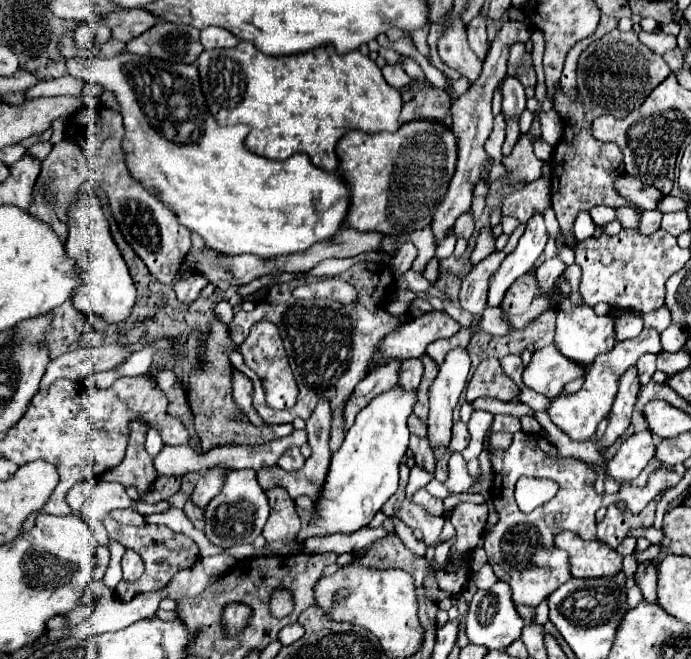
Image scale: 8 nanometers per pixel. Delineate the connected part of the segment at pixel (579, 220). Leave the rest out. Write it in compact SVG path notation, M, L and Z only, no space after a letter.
M580 212L576 216L576 220L574 220L574 236L576 236L576 240L582 242L586 238L592 238L594 232L596 232L596 226L594 226L590 214L588 212Z

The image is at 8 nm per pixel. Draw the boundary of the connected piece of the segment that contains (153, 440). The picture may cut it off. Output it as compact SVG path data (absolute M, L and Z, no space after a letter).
M152 428L148 430L148 436L146 436L146 444L144 444L144 448L148 450L148 454L154 458L160 450L162 450L162 440L160 440L160 436L156 436L156 432L152 432Z

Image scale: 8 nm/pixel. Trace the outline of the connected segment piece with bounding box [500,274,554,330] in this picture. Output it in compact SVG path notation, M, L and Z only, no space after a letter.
M524 274L520 276L520 280L516 280L516 284L512 284L512 288L508 288L500 306L504 310L504 318L508 320L510 328L520 330L542 312L548 312L552 304L554 294L544 296L536 284L536 276Z

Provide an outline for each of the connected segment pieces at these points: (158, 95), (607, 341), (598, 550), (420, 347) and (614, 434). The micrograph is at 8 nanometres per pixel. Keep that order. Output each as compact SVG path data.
M122 52L114 58L70 58L66 60L66 68L70 75L85 83L98 84L98 86L102 86L102 90L114 94L114 98L120 106L120 114L124 118L124 126L138 126L138 128L124 128L122 150L124 150L124 160L126 160L126 168L128 168L130 176L136 176L136 180L142 184L142 188L152 192L164 206L168 206L176 214L176 218L182 226L200 234L204 238L204 242L212 244L212 248L216 248L218 252L252 252L254 256L282 256L282 254L302 252L302 250L310 248L314 242L330 240L336 234L336 228L340 228L340 220L344 220L344 212L348 212L348 184L340 184L340 176L336 176L336 172L320 172L320 168L316 168L304 154L294 154L286 162L272 162L264 156L250 152L244 144L244 140L251 130L249 126L244 124L218 126L218 122L210 114L210 110L204 102L202 88L200 88L200 74L198 74L196 64L176 64L176 62L168 62L168 60L160 60L160 58L152 58L152 56Z
M564 276L558 278L560 290L562 290L562 300L558 304L558 318L556 318L556 334L552 344L560 350L562 356L568 360L580 364L580 366L590 366L598 354L610 352L614 344L614 324L610 316L598 316L592 308L588 306L574 306L570 300L570 284L564 280Z
M560 532L554 544L568 552L572 578L612 578L622 568L622 556L614 548L604 548L598 540L584 542L574 532Z
M430 312L416 316L408 324L392 330L382 338L382 342L376 346L376 352L370 360L370 370L384 366L392 360L408 360L408 358L420 358L426 352L426 346L440 338L450 338L460 330L460 324L452 320L448 314L442 312Z
M630 368L618 380L618 392L616 392L616 398L614 398L614 404L610 410L608 428L606 428L604 436L596 442L598 452L612 446L628 430L638 390L640 390L640 384L638 384L638 376L636 376L636 368Z

